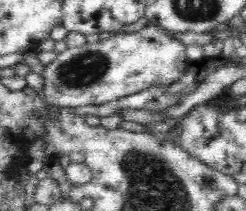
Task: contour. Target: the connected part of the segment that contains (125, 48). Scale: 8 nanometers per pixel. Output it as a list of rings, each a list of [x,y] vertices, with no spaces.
[[[147,24],[137,32],[116,32],[104,41],[87,42],[77,47],[68,46],[57,55],[55,60],[47,64],[42,72],[43,98],[47,104],[51,103],[58,107],[87,107],[119,100],[134,92],[141,92],[145,88],[174,84],[180,77],[185,76],[187,68],[191,66],[191,61],[185,55],[186,46],[167,32],[167,29],[162,29],[157,25]]]

